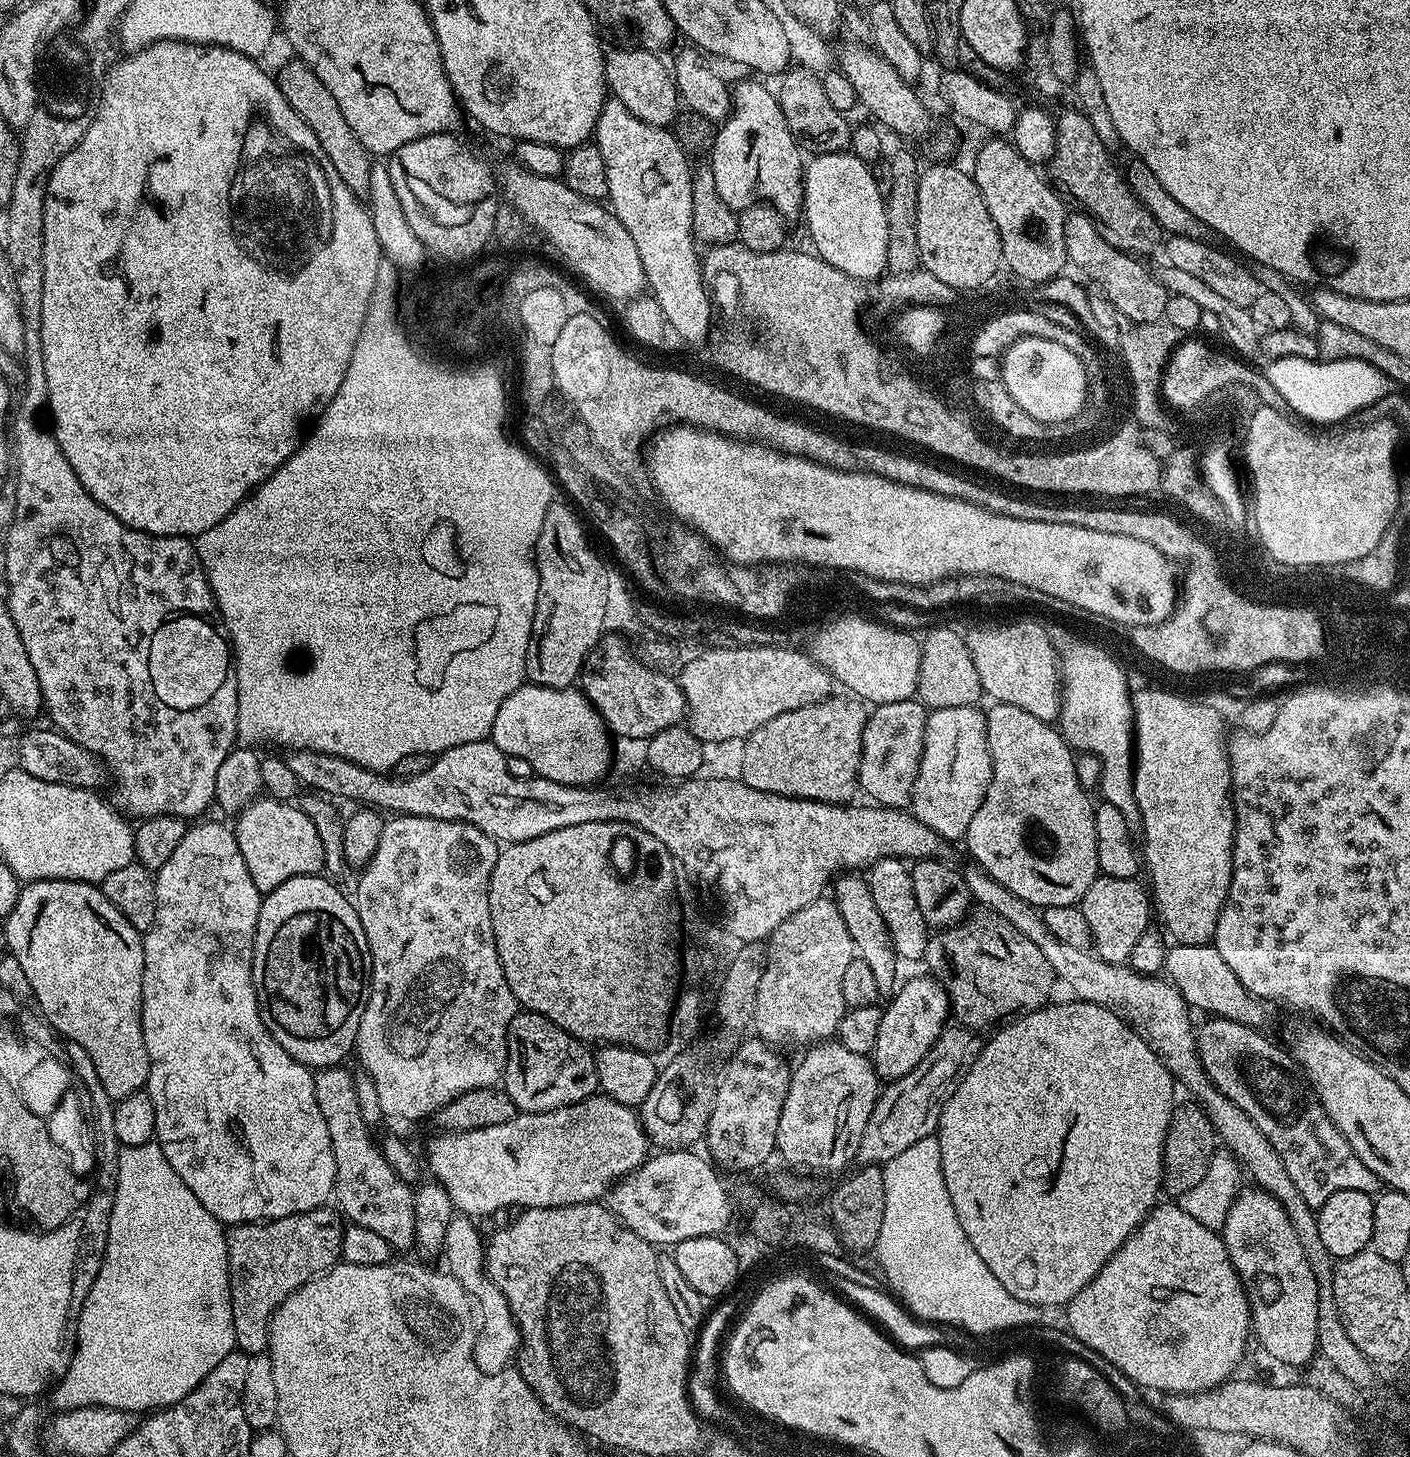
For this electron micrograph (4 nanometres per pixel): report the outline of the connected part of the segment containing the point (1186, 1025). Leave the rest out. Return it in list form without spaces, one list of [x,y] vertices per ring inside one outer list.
[[[972,862],[969,865],[969,868],[966,868],[964,872],[964,881],[973,901],[981,909],[1006,918],[1006,922],[1010,922],[1010,926],[1023,930],[1038,944],[1042,944],[1047,962],[1053,966],[1054,972],[1060,978],[1070,980],[1078,988],[1078,992],[1094,1001],[1095,1005],[1109,1009],[1127,1021],[1136,1033],[1143,1037],[1161,1056],[1161,1059],[1166,1060],[1169,1069],[1177,1070],[1176,1068],[1178,1068],[1180,1073],[1188,1073],[1188,1079],[1184,1084],[1194,1094],[1193,1099],[1204,1109],[1211,1120],[1214,1129],[1219,1133],[1219,1139],[1223,1143],[1227,1142],[1224,1144],[1225,1149],[1238,1160],[1247,1173],[1250,1172],[1257,1183],[1255,1185],[1259,1189],[1269,1192],[1286,1210],[1287,1217],[1298,1237],[1298,1242],[1302,1245],[1302,1252],[1310,1263],[1310,1270],[1314,1273],[1315,1281],[1318,1282],[1318,1296],[1334,1296],[1336,1260],[1322,1243],[1315,1209],[1309,1206],[1309,1203],[1299,1193],[1298,1188],[1294,1186],[1290,1174],[1286,1173],[1285,1163],[1274,1150],[1273,1144],[1254,1126],[1252,1119],[1236,1104],[1230,1102],[1205,1076],[1204,1068],[1200,1064],[1199,1053],[1196,1050],[1194,1026],[1192,1028],[1190,1024],[1188,1014],[1190,1006],[1182,998],[1175,985],[1156,976],[1137,973],[1122,964],[1114,965],[1098,958],[1097,955],[1085,948],[1071,946],[1064,939],[1058,938],[1050,930],[1050,926],[1046,926],[1041,909],[1026,902],[1026,898],[1018,898],[1018,894],[1006,890],[1006,886],[1002,886],[1002,882],[990,878],[990,874],[986,874],[986,870],[981,868],[979,864]]]

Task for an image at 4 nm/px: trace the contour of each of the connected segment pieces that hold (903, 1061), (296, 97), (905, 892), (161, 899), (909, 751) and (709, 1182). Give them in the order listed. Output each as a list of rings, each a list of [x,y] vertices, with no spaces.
[[[931,975],[916,976],[913,980],[908,980],[895,989],[893,998],[884,1008],[884,1017],[882,1026],[878,1028],[878,1042],[874,1046],[870,1057],[872,1067],[876,1069],[876,1075],[881,1081],[891,1082],[903,1078],[904,1075],[910,1074],[922,1058],[926,1058],[925,1048],[936,1039],[937,1028],[940,1028],[941,1016],[944,1012],[944,996],[941,995],[941,985]]]
[[[292,58],[292,61],[286,63],[278,74],[276,73],[274,79],[291,108],[310,126],[311,132],[315,135],[317,147],[321,148],[334,166],[339,181],[351,190],[369,189],[372,184],[370,154],[347,125],[346,118],[343,117],[342,110],[334,99],[334,94],[327,90],[322,80],[310,70],[308,64],[299,58]]]
[[[882,857],[867,869],[866,879],[874,894],[878,912],[882,914],[882,922],[886,922],[886,930],[890,930],[892,948],[897,957],[901,961],[923,961],[924,951],[928,948],[930,939],[930,929],[926,918],[922,918],[922,910],[918,908],[918,898],[914,898],[911,867],[903,859]]]
[[[200,824],[189,827],[178,842],[178,850],[166,858],[166,862],[154,874],[157,890],[157,914],[152,928],[143,933],[144,973],[142,974],[142,1034],[146,1054],[150,1062],[146,1091],[154,1102],[156,1119],[155,1143],[159,1144],[166,1162],[174,1166],[178,1178],[194,1190],[194,1198],[214,1214],[225,1226],[255,1224],[265,1220],[286,1218],[290,1214],[302,1214],[315,1208],[323,1208],[333,1199],[335,1180],[334,1150],[331,1148],[330,1132],[327,1130],[323,1112],[316,1097],[316,1082],[313,1073],[299,1064],[270,1034],[260,1013],[256,987],[252,981],[252,955],[256,941],[256,927],[262,894],[246,870],[242,850],[238,850],[235,831],[224,824]]]
[[[917,699],[877,705],[867,717],[863,730],[862,756],[858,770],[859,787],[885,808],[907,809],[911,805],[913,786],[920,773],[921,754],[924,752],[925,722],[928,710]]]
[[[691,1149],[664,1150],[649,1157],[640,1165],[638,1171],[619,1181],[609,1193],[608,1206],[636,1236],[653,1246],[668,1244],[675,1246],[686,1238],[710,1236],[710,1230],[720,1231],[720,1195],[718,1182],[721,1177],[698,1154]]]

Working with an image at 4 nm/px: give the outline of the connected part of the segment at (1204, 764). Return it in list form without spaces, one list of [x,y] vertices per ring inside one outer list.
[[[1157,686],[1149,691],[1138,693],[1132,700],[1132,718],[1134,721],[1134,769],[1133,792],[1137,799],[1138,809],[1142,812],[1142,821],[1146,828],[1146,844],[1142,853],[1143,863],[1148,868],[1148,876],[1152,879],[1150,885],[1151,895],[1154,897],[1154,908],[1164,919],[1167,935],[1173,936],[1176,944],[1208,944],[1215,937],[1218,918],[1224,905],[1230,899],[1232,890],[1232,854],[1236,838],[1236,821],[1238,808],[1234,803],[1234,769],[1229,766],[1225,759],[1225,739],[1223,726],[1225,717],[1217,709],[1210,706],[1198,706],[1188,704],[1187,700],[1176,699],[1176,696],[1163,694]]]

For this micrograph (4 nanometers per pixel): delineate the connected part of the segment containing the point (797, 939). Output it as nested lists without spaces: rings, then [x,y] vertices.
[[[835,899],[810,902],[796,915],[782,921],[772,931],[768,965],[764,968],[762,982],[758,982],[758,998],[752,1015],[755,1035],[780,1050],[808,1050],[831,1041],[839,1033],[846,1011],[842,978],[856,957],[850,930],[846,930]]]

